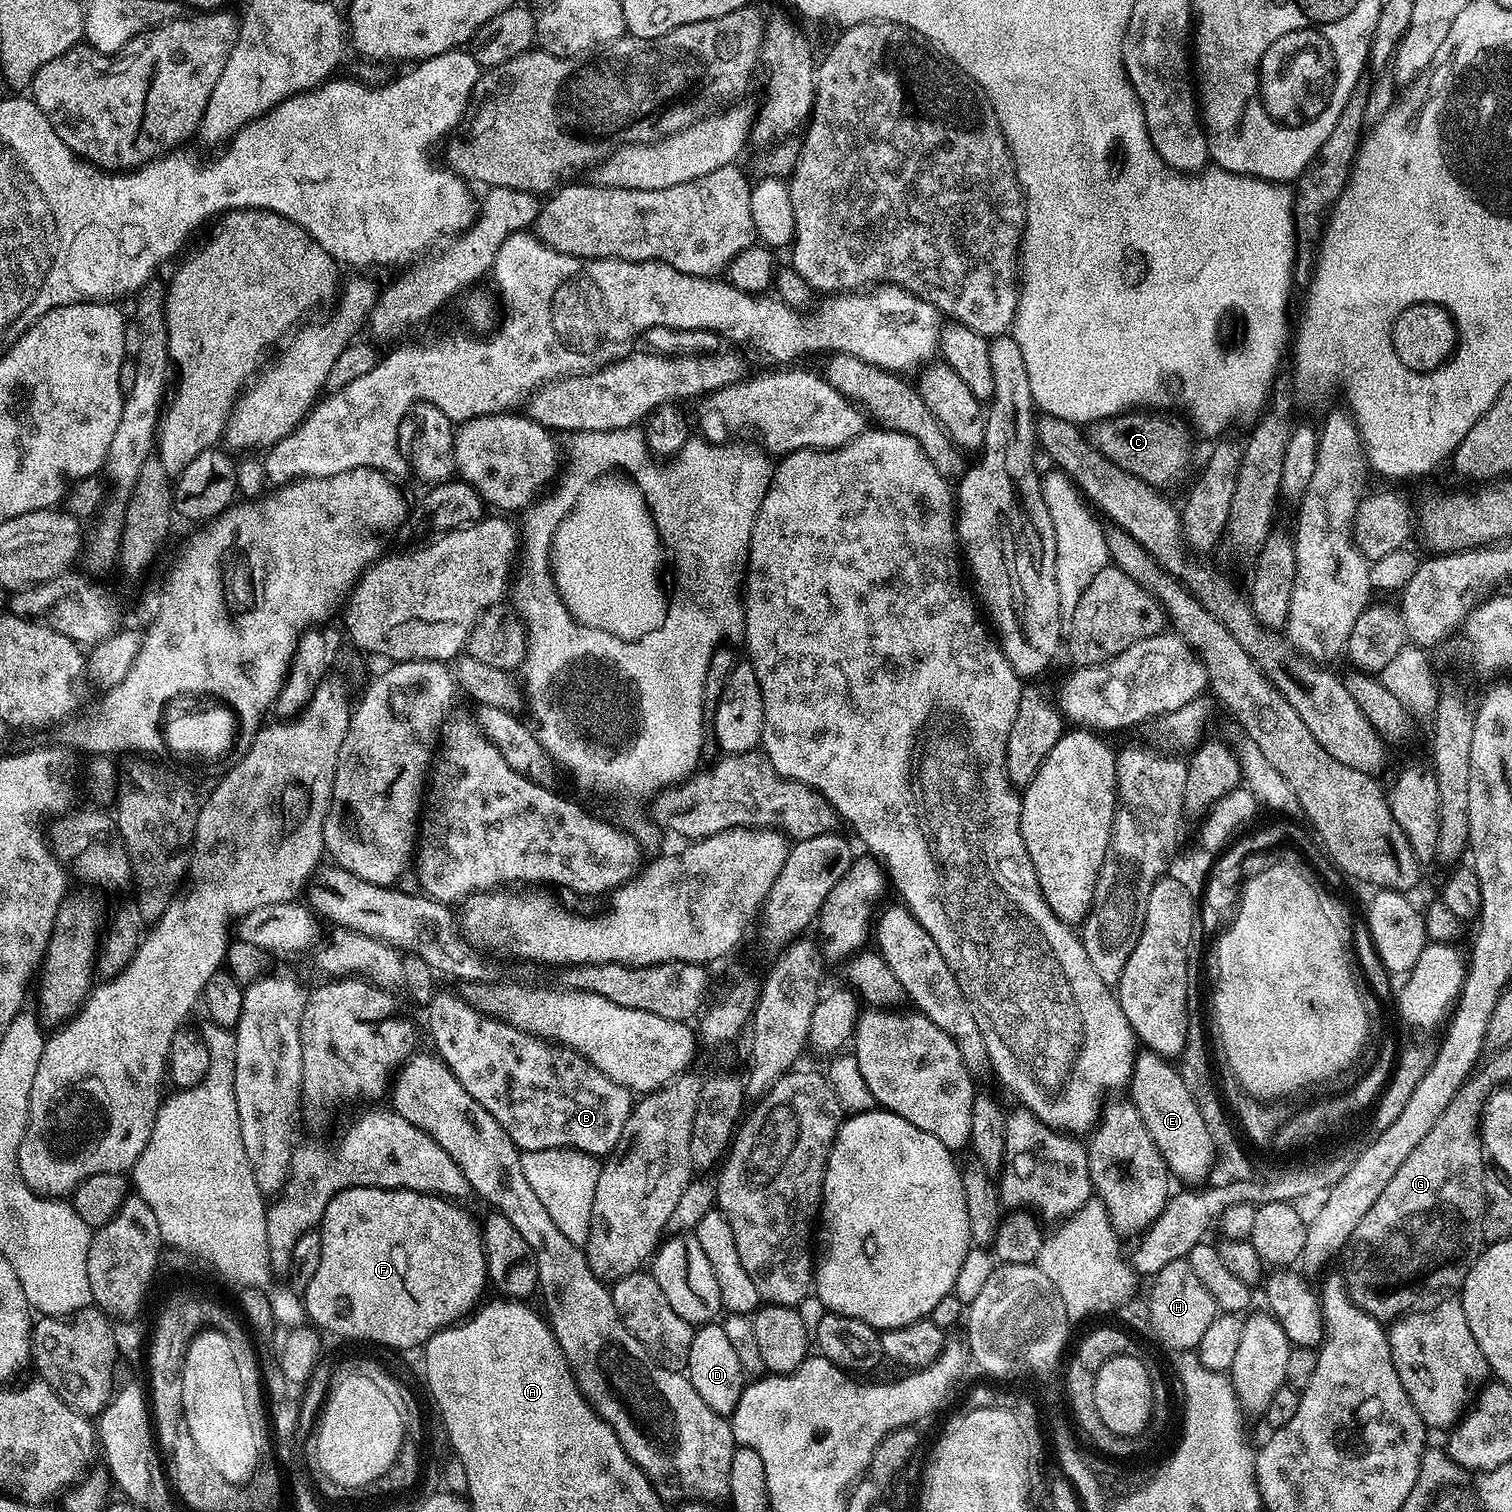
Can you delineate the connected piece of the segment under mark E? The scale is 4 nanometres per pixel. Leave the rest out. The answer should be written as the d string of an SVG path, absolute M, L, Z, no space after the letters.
M1137 1051L1136 1061L1132 1064L1131 1088L1132 1105L1138 1110L1142 1122L1146 1122L1146 1130L1150 1130L1150 1138L1154 1138L1169 1173L1175 1179L1177 1176L1180 1180L1207 1181L1215 1158L1214 1142L1194 1098L1182 1082L1179 1067L1157 1052Z

